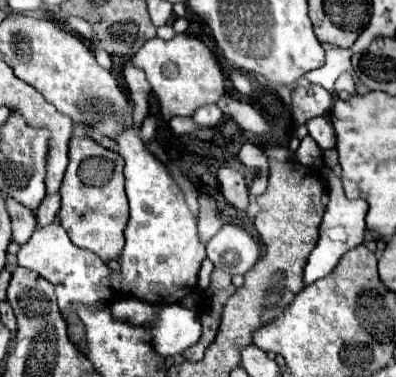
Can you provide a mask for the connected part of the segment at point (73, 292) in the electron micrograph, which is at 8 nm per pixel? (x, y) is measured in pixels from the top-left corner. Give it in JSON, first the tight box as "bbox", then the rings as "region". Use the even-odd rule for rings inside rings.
{"bbox":[18,128,206,350],"region":[[[124,128],[116,136],[116,142],[120,146],[118,152],[126,162],[124,176],[130,202],[130,220],[124,230],[126,246],[120,254],[120,270],[110,270],[94,252],[74,246],[58,222],[36,228],[32,238],[18,250],[18,266],[36,270],[42,278],[54,284],[60,312],[68,322],[68,336],[80,350],[86,346],[86,338],[72,304],[98,308],[102,304],[112,304],[122,296],[134,296],[154,306],[176,304],[196,288],[198,270],[206,258],[204,242],[196,228],[196,216],[186,206],[184,194],[168,174],[166,166],[148,152],[134,128]]]}

